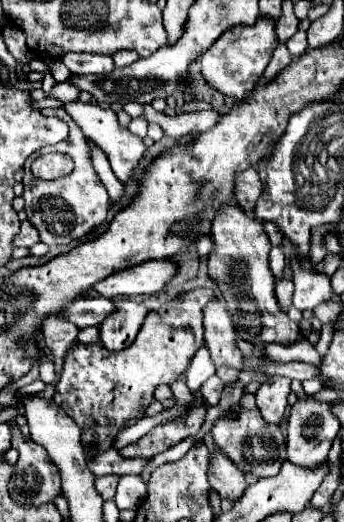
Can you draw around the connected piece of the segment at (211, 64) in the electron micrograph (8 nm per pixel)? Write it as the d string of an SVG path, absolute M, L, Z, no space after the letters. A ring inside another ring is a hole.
M259 17L255 25L235 25L227 29L203 55L201 55L201 73L207 83L223 93L225 97L243 99L245 93L253 91L257 81L263 77L265 67L269 65L271 51L277 47L275 19Z

